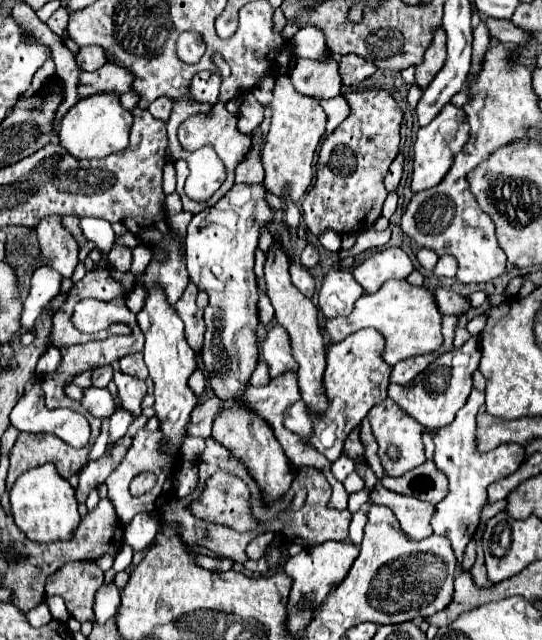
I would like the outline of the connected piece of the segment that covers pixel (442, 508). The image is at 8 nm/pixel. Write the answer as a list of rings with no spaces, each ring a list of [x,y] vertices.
[[[473,389],[469,395],[469,401],[465,403],[465,407],[461,407],[455,421],[433,435],[433,441],[435,441],[433,463],[437,465],[437,469],[441,473],[445,473],[445,477],[449,481],[449,493],[443,501],[439,501],[435,505],[435,513],[431,517],[431,527],[437,535],[447,537],[451,541],[459,563],[463,559],[463,551],[465,551],[467,543],[473,539],[475,529],[479,525],[481,507],[487,501],[487,485],[513,473],[525,459],[525,449],[521,449],[521,445],[499,445],[497,451],[487,451],[487,453],[477,451],[475,417],[477,417],[477,409],[483,403],[485,403],[485,393]]]

